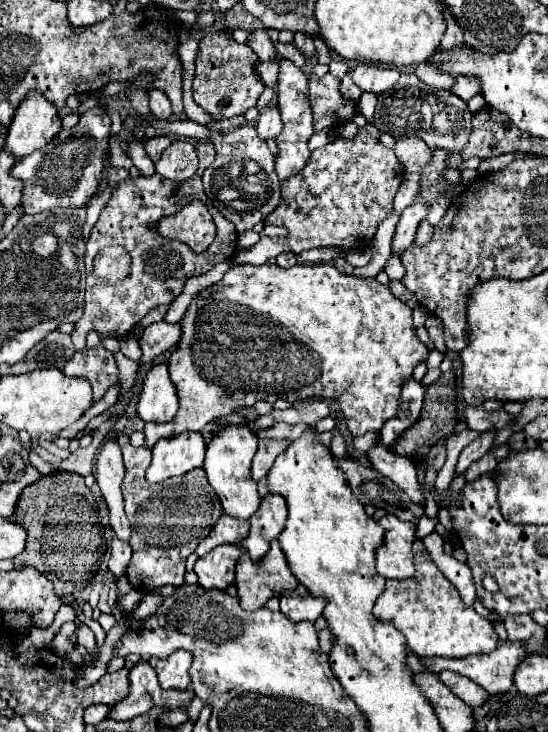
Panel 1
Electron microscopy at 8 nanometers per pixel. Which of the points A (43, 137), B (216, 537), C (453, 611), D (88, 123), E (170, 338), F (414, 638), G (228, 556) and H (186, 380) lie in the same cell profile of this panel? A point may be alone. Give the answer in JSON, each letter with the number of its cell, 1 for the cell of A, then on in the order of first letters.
{"A":1,"B":2,"C":3,"D":4,"E":5,"F":3,"G":6,"H":7}

